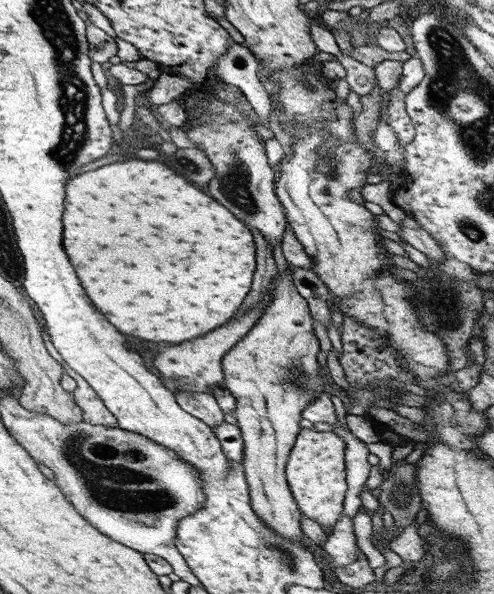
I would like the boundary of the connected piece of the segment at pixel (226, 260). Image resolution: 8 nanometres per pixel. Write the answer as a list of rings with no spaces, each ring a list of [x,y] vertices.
[[[125,160],[83,172],[64,186],[63,252],[93,306],[119,332],[151,342],[181,342],[223,324],[243,302],[255,270],[249,230],[213,198],[156,160]]]

